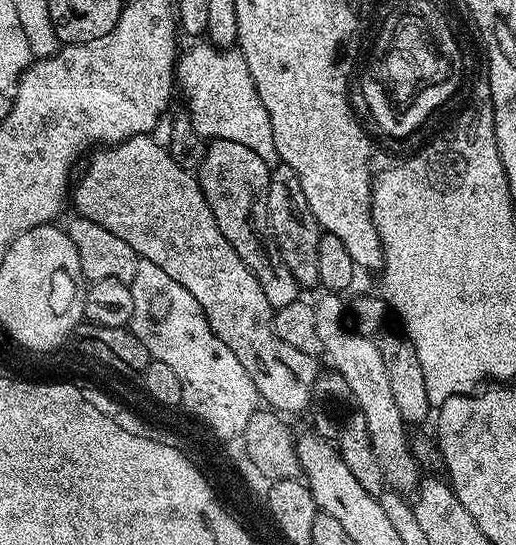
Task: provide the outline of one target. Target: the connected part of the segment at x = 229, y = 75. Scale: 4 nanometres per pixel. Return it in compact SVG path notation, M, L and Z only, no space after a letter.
M213 44L194 46L191 50L183 49L176 62L176 82L180 94L186 97L188 117L196 132L204 140L236 140L236 144L244 144L244 148L252 148L260 160L268 167L279 165L276 152L276 139L272 137L272 120L268 120L268 108L260 100L256 92L256 84L252 84L252 72L248 72L248 64L244 56L234 48L219 48Z

